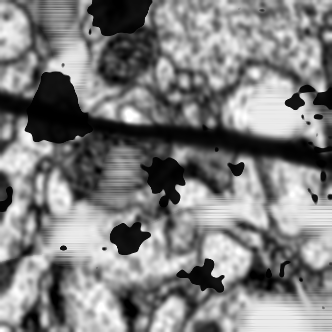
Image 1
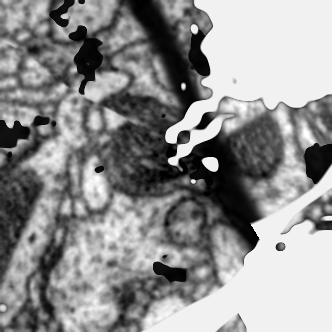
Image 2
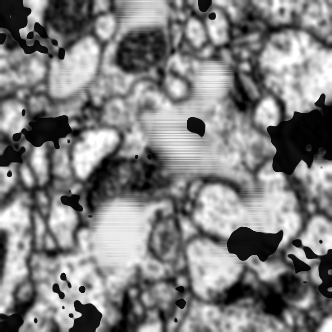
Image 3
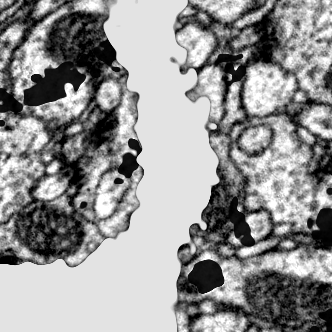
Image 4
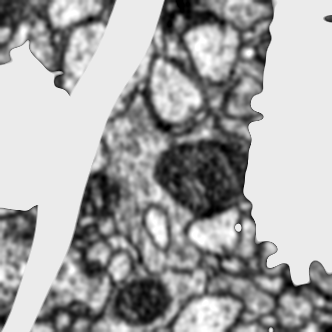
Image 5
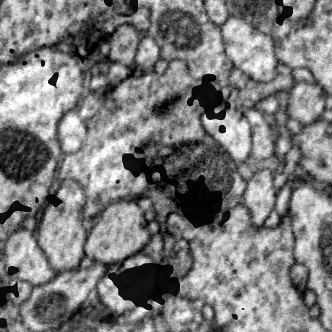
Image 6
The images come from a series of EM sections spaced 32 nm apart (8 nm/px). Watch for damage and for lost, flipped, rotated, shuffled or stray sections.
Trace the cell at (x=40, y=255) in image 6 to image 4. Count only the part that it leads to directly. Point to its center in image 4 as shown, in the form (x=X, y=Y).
(x=222, y=0)

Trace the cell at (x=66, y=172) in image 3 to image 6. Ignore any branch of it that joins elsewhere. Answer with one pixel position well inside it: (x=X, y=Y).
(x=261, y=135)

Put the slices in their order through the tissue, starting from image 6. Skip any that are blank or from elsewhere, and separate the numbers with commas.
6, 3, 5, 2, 1, 4

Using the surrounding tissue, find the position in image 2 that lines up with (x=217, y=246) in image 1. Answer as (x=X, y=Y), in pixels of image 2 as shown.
(x=231, y=243)

